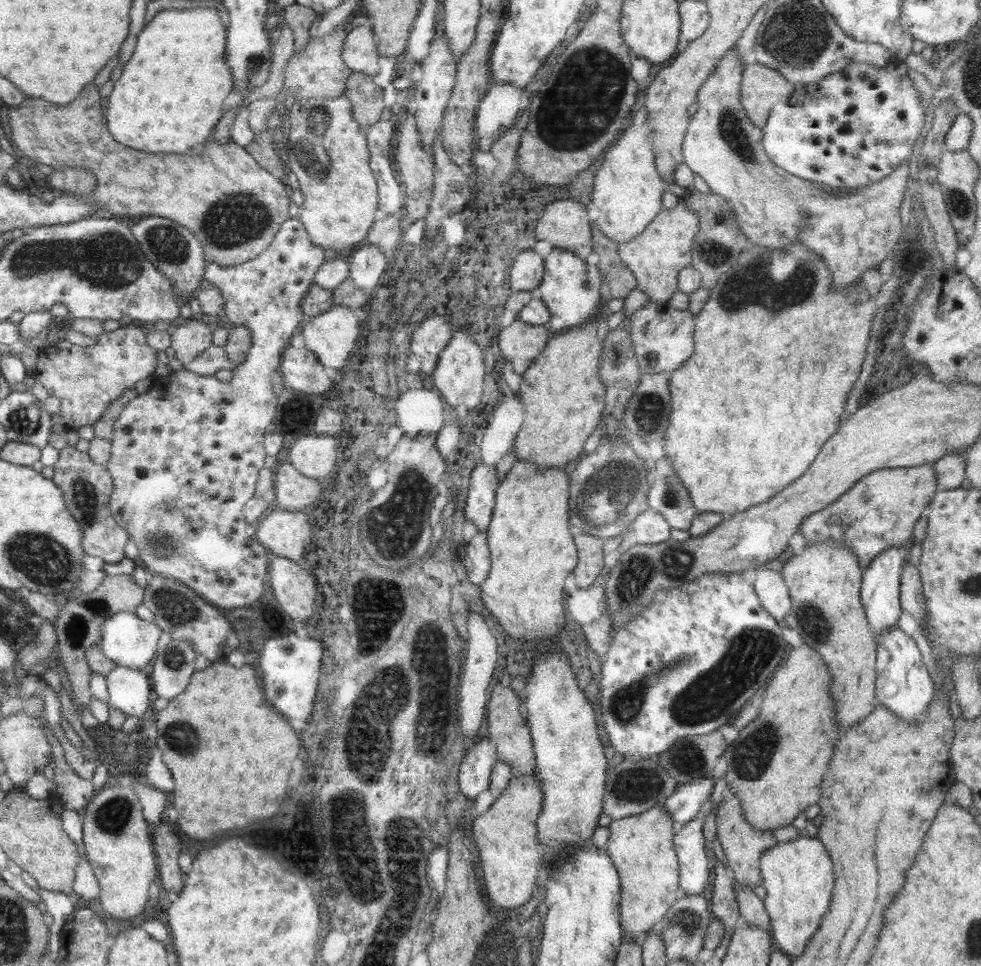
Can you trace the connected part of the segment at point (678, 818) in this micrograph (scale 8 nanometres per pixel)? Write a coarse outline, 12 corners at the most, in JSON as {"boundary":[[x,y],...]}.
{"boundary":[[715,779],[680,783],[663,805],[672,822],[702,813]]}

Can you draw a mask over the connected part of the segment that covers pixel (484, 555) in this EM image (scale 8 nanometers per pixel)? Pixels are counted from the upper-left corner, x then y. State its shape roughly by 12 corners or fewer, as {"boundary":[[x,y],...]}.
{"boundary":[[478,532],[466,546],[467,577],[474,586],[491,569],[487,534]]}

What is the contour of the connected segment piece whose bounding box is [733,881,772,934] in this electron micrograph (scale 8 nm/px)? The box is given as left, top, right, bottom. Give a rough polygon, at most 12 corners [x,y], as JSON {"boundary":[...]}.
{"boundary":[[733,883],[744,923],[772,934],[764,903],[752,887]]}

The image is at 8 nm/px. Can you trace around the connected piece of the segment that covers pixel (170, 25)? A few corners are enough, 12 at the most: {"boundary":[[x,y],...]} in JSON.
{"boundary":[[218,8],[163,9],[114,83],[107,127],[202,147],[234,89]]}

